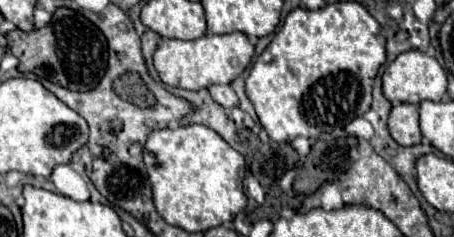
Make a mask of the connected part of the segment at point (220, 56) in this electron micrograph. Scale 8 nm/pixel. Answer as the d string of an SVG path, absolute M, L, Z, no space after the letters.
M231 32L231 34L205 34L197 40L185 42L185 40L163 40L159 48L155 50L153 64L159 72L161 80L167 86L185 88L185 90L203 90L213 84L229 84L233 82L251 62L255 54L253 44L247 40L243 32Z

